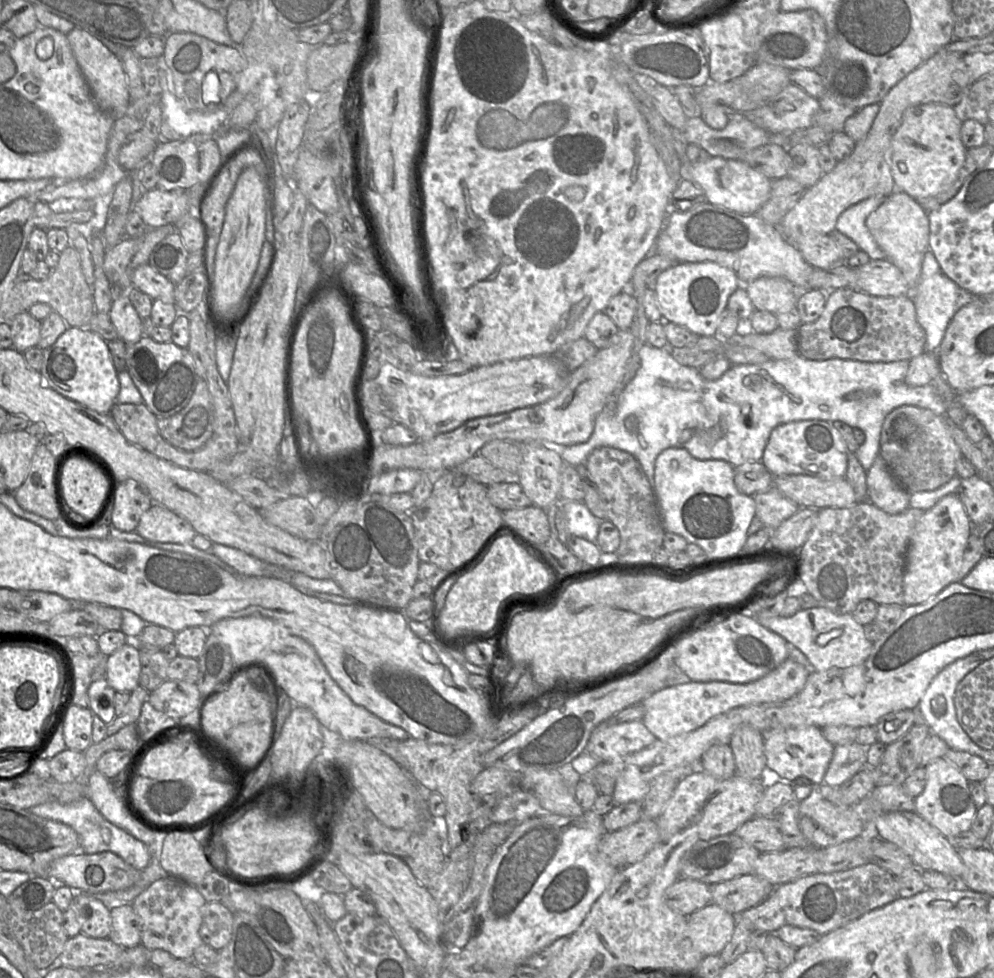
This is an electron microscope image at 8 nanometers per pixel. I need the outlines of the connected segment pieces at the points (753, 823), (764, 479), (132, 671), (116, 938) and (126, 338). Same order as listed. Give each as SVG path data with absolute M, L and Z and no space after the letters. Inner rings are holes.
M755 816L743 823L734 833L760 853L786 849L774 817Z
M762 461L746 462L734 467L734 484L745 495L753 496L767 491L773 487L773 478Z
M128 641L107 657L105 678L116 692L131 693L139 685L139 651L135 642Z
M131 904L112 907L111 927L108 939L122 949L140 945L140 924Z
M121 293L114 298L109 318L117 331L119 339L126 345L132 345L142 338L142 319L126 293Z

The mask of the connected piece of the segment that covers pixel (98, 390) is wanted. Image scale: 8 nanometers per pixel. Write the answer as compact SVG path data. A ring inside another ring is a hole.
M68 327L51 347L42 350L40 373L50 388L97 413L110 414L120 383L107 341L89 328Z

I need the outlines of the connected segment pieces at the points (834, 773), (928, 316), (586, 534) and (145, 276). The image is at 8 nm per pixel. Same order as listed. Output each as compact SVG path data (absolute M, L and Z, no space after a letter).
M856 741L835 745L833 758L824 775L823 783L840 787L851 779L867 766L868 747Z
M928 250L924 255L917 287L913 293L916 319L926 334L925 353L936 353L944 338L946 329L961 305L977 298L964 293L958 285L947 277L940 268L934 254Z
M562 501L561 508L565 513L567 529L572 536L597 543L600 521L583 502Z
M148 264L140 265L133 270L131 285L153 300L160 299L174 303L176 285Z

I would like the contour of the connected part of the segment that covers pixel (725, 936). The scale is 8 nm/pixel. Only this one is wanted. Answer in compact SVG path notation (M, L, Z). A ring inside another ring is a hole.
M709 903L687 917L688 937L703 957L720 954L731 940L737 916Z

